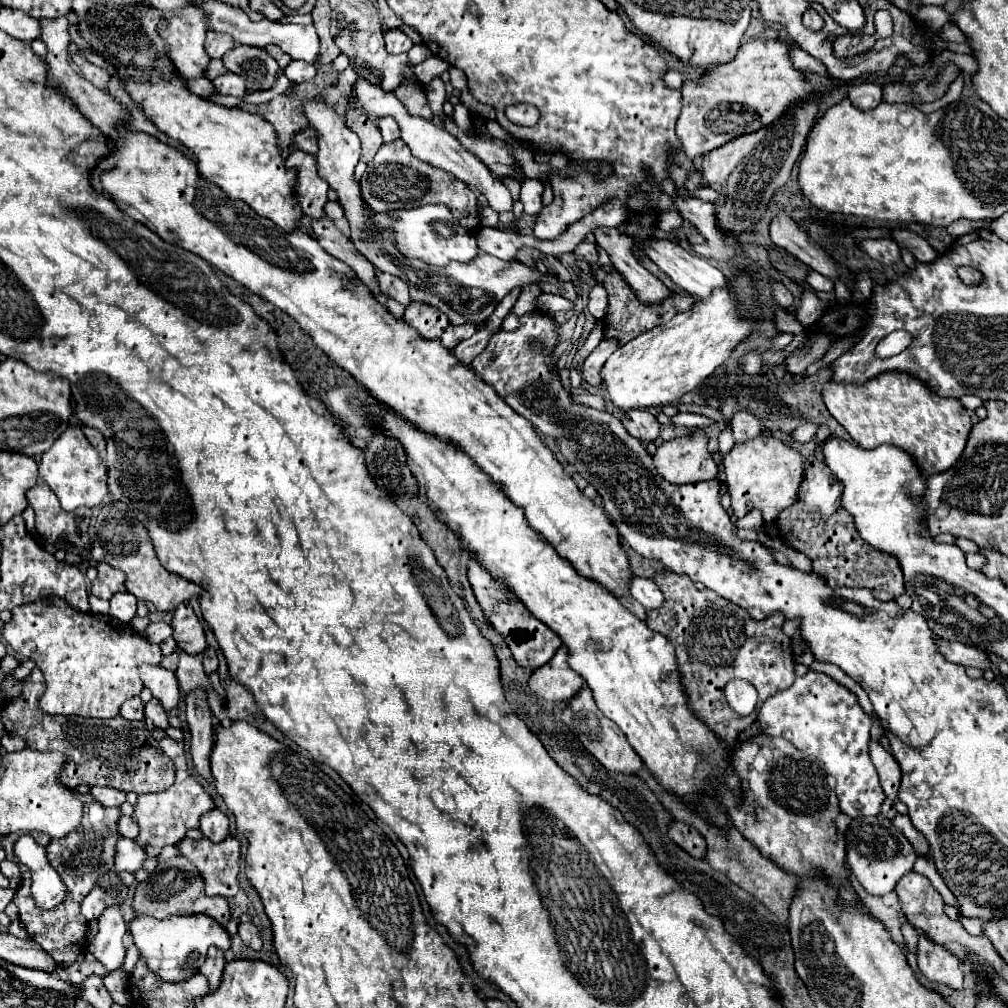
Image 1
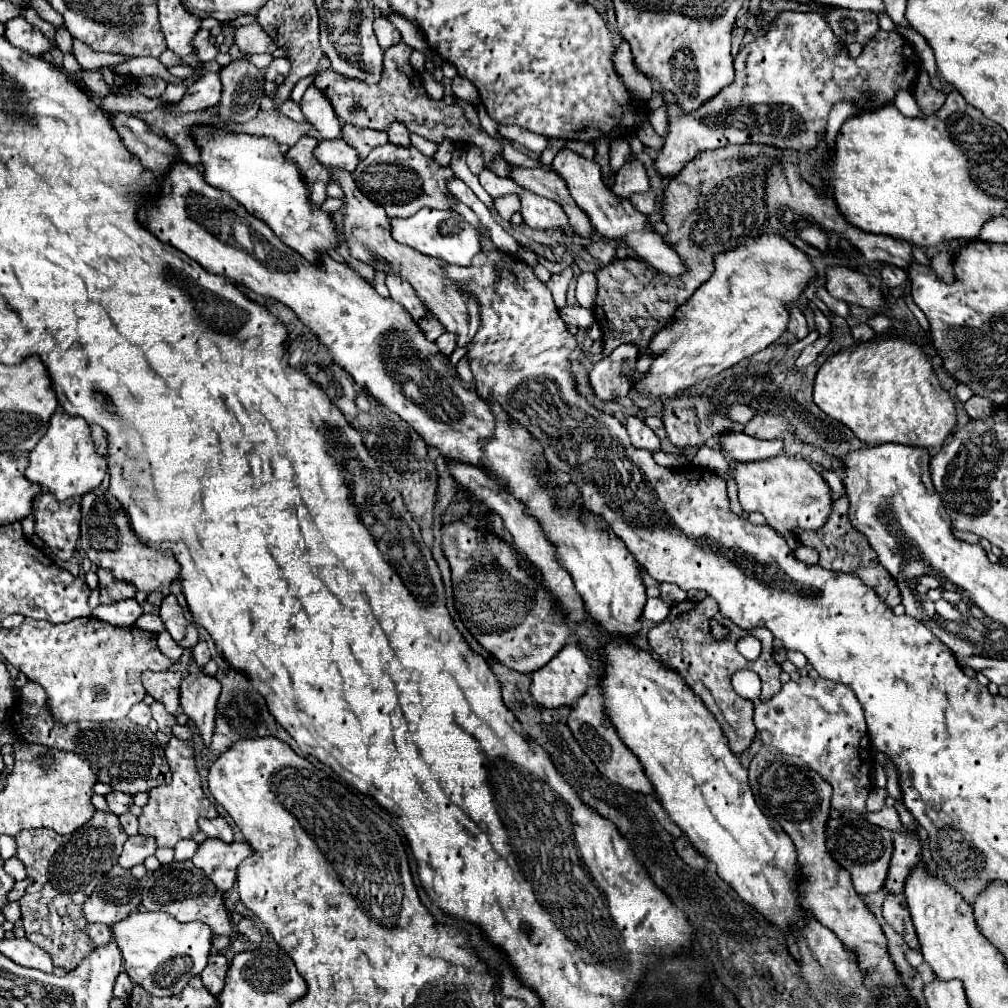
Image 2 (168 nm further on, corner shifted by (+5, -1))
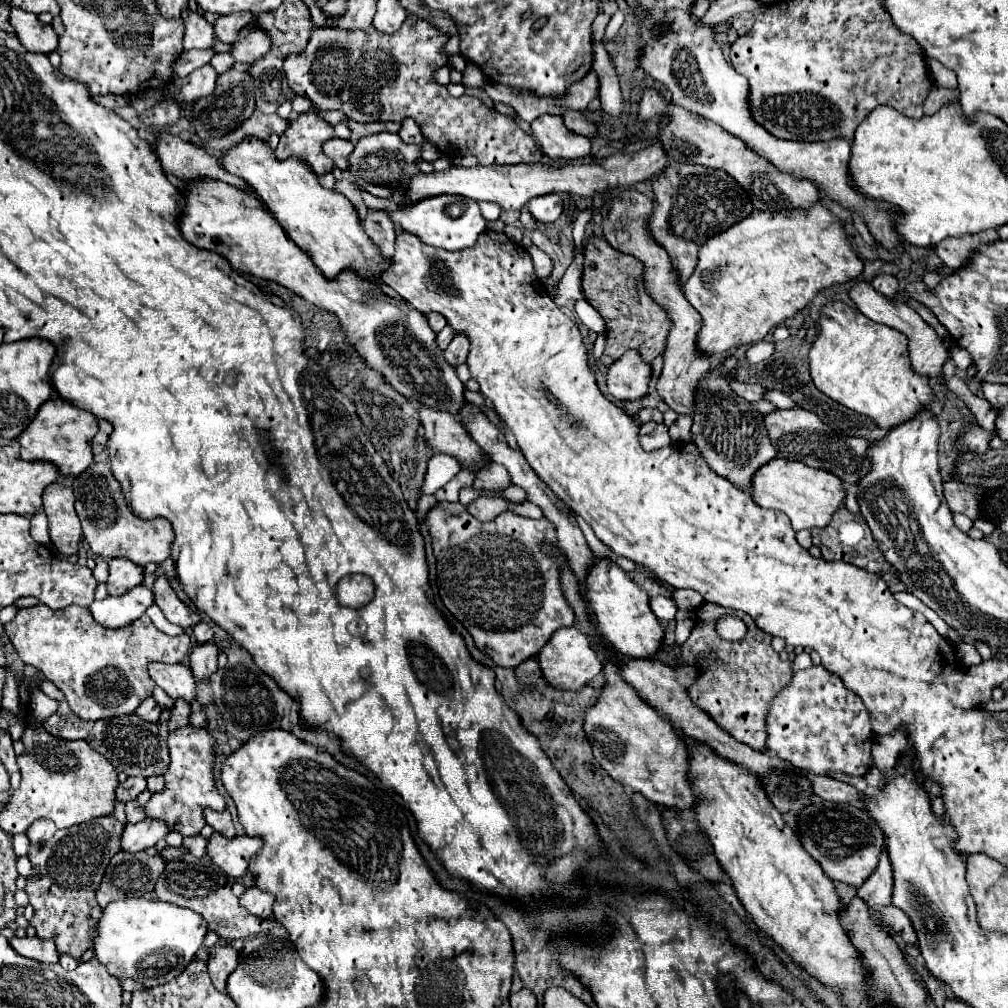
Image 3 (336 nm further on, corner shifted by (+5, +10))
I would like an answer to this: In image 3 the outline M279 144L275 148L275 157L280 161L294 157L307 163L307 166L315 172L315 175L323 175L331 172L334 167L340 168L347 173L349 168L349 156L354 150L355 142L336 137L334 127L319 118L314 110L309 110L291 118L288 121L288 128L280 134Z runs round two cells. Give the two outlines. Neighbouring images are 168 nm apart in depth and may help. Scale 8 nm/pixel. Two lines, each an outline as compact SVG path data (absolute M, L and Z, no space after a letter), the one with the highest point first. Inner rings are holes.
M315 109L309 110L288 121L288 128L280 134L281 139L274 150L275 157L280 161L294 157L307 163L315 175L326 174L335 164L324 153L324 143L334 137L334 127L319 118Z
M339 137L325 141L324 153L334 160L335 167L347 173L349 168L349 156L354 150L355 142L344 140Z

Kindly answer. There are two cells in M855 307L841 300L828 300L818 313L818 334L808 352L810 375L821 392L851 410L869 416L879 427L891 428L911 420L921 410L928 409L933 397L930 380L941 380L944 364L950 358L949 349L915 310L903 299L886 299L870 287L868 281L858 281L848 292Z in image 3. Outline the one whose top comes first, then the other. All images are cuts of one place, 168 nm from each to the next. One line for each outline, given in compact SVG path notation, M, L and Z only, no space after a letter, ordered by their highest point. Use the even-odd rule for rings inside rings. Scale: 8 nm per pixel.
M864 280L855 283L848 292L848 295L855 307L860 310L864 316L867 316L867 318L870 318L873 322L890 326L906 337L910 349L909 358L911 359L911 364L916 374L926 376L926 378L930 380L941 380L941 376L943 376L944 372L944 364L947 362L947 359L950 358L949 349L944 346L943 339L921 318L918 312L915 312L914 309L912 310L912 308L907 306L903 299L901 299L901 302L899 302L899 298L894 300L886 299L886 296L874 291L874 289L870 287L870 283Z
M828 300L818 313L818 334L808 352L810 375L821 392L851 410L869 416L879 427L891 428L911 420L921 410L928 409L933 397L930 381L914 372L908 341L901 332L873 322L856 307L841 300Z

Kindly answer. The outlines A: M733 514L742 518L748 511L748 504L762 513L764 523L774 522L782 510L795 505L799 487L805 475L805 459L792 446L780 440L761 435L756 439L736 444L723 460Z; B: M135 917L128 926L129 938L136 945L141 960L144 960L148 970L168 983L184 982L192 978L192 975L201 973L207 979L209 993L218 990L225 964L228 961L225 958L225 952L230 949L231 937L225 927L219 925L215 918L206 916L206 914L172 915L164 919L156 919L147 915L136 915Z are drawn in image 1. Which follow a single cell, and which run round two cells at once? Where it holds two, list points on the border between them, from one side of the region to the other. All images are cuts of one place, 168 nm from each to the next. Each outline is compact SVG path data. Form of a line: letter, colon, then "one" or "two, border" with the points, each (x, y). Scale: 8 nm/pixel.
A: one
B: two, border (225, 951), (211, 946), (206, 951), (202, 965), (199, 968), (200, 972)

